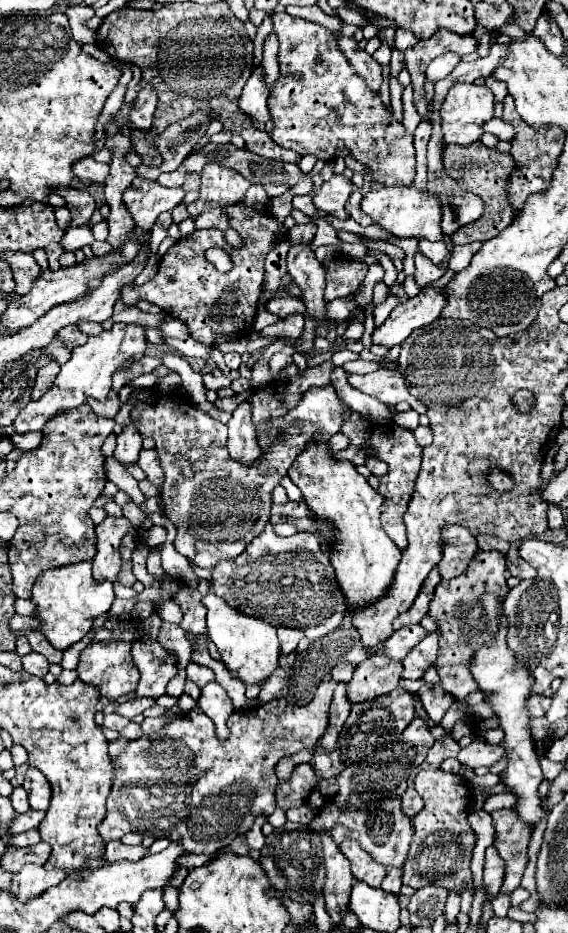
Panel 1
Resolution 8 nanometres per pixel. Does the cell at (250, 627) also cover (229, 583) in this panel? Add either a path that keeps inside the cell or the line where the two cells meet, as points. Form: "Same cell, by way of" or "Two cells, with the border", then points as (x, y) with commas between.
Two cells, with the border (205, 596), (213, 590), (215, 595), (222, 597), (226, 604), (235, 608), (239, 613), (265, 620), (277, 629)

